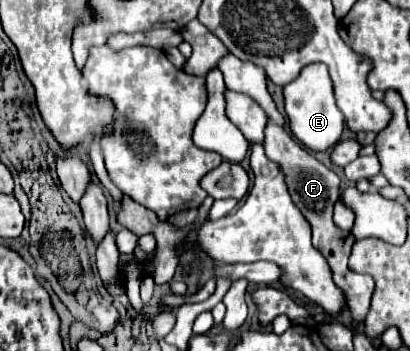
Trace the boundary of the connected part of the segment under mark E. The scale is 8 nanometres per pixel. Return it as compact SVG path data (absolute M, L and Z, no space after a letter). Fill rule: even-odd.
M308 64L296 80L284 86L284 102L286 116L290 122L292 134L308 148L308 150L330 150L344 132L344 116L336 106L332 94L332 80L328 76L328 68L322 64Z

